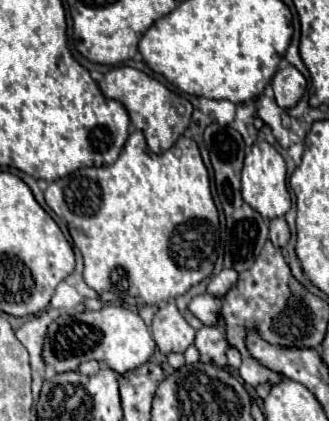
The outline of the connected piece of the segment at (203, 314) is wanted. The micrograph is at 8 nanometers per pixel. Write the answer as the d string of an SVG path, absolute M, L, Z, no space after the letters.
M205 293L205 295L197 295L191 299L189 303L189 311L203 323L203 325L215 325L217 323L217 311L219 311L219 301Z

